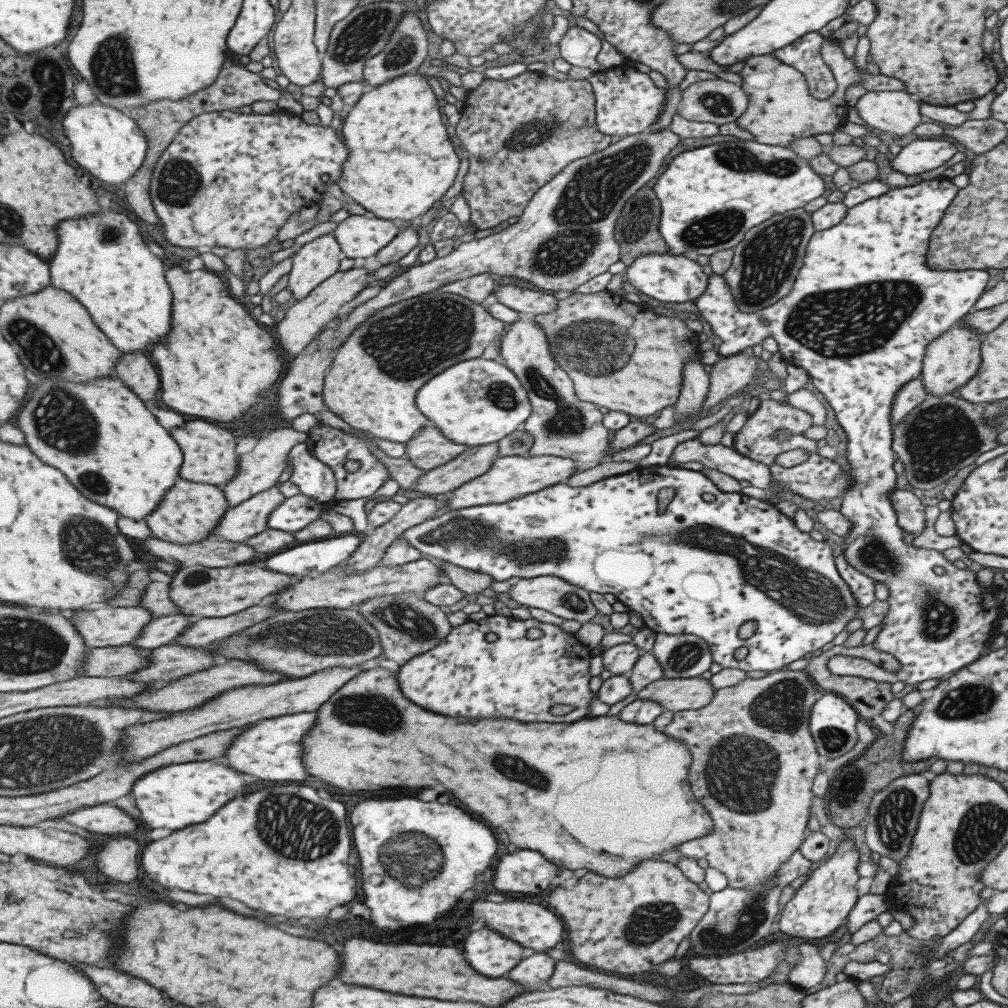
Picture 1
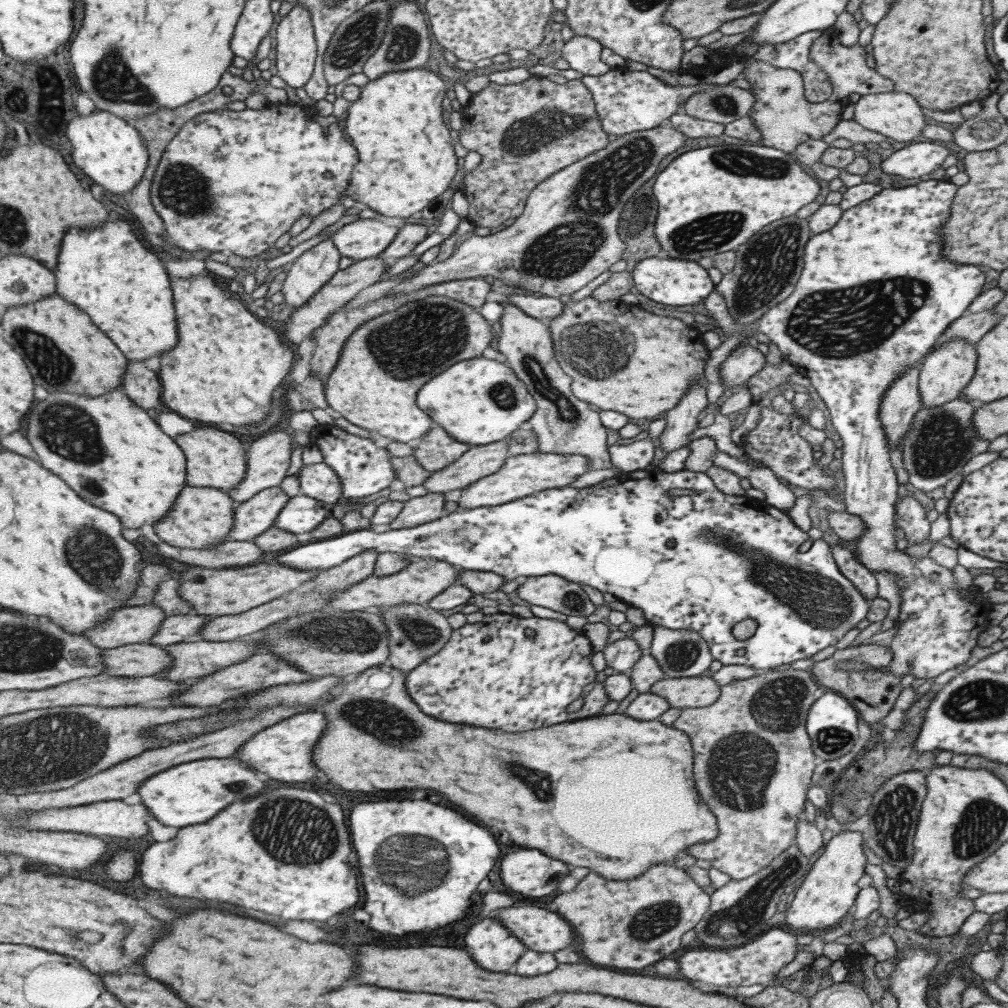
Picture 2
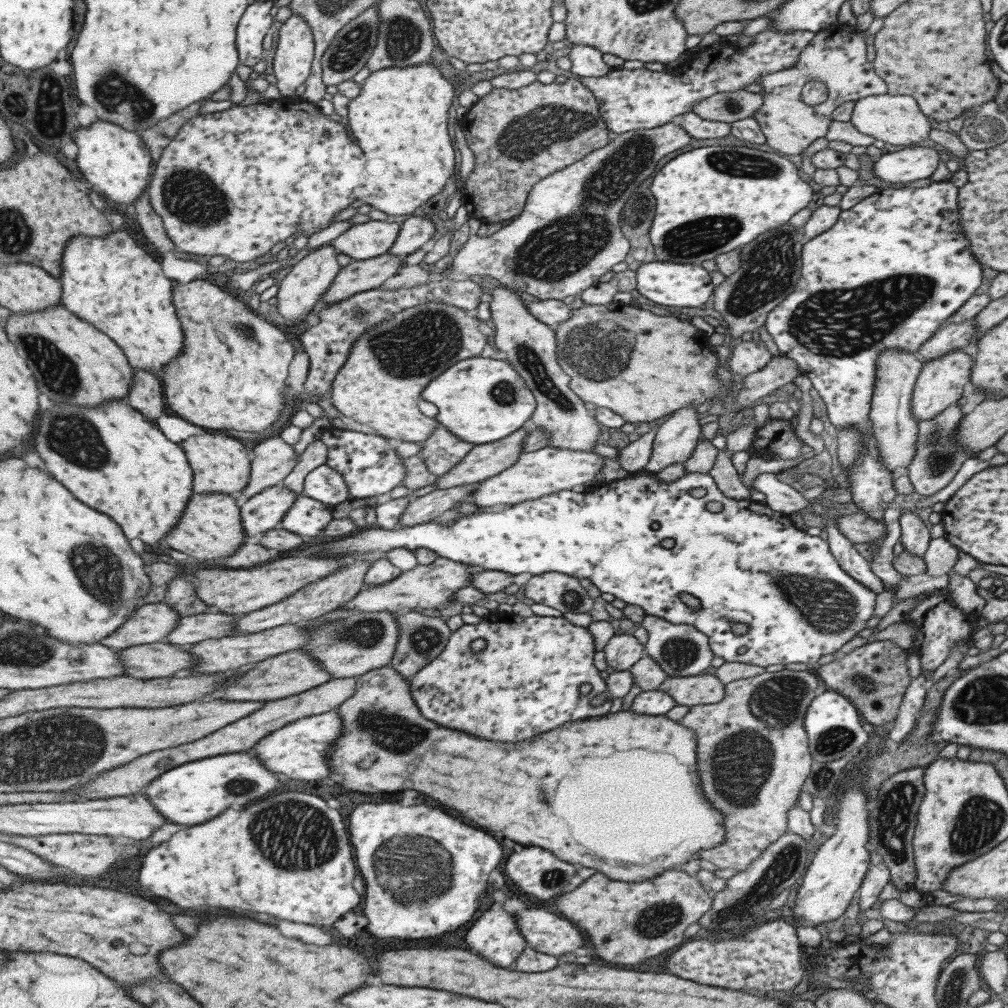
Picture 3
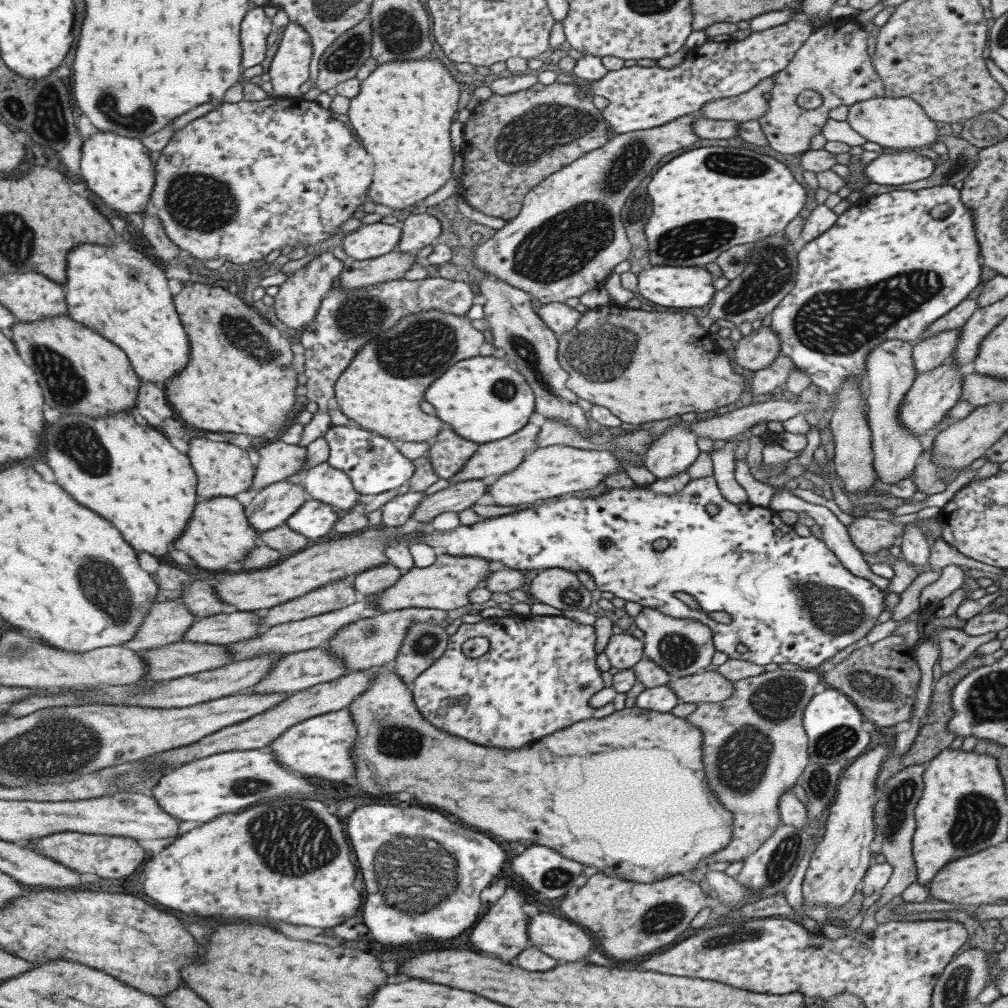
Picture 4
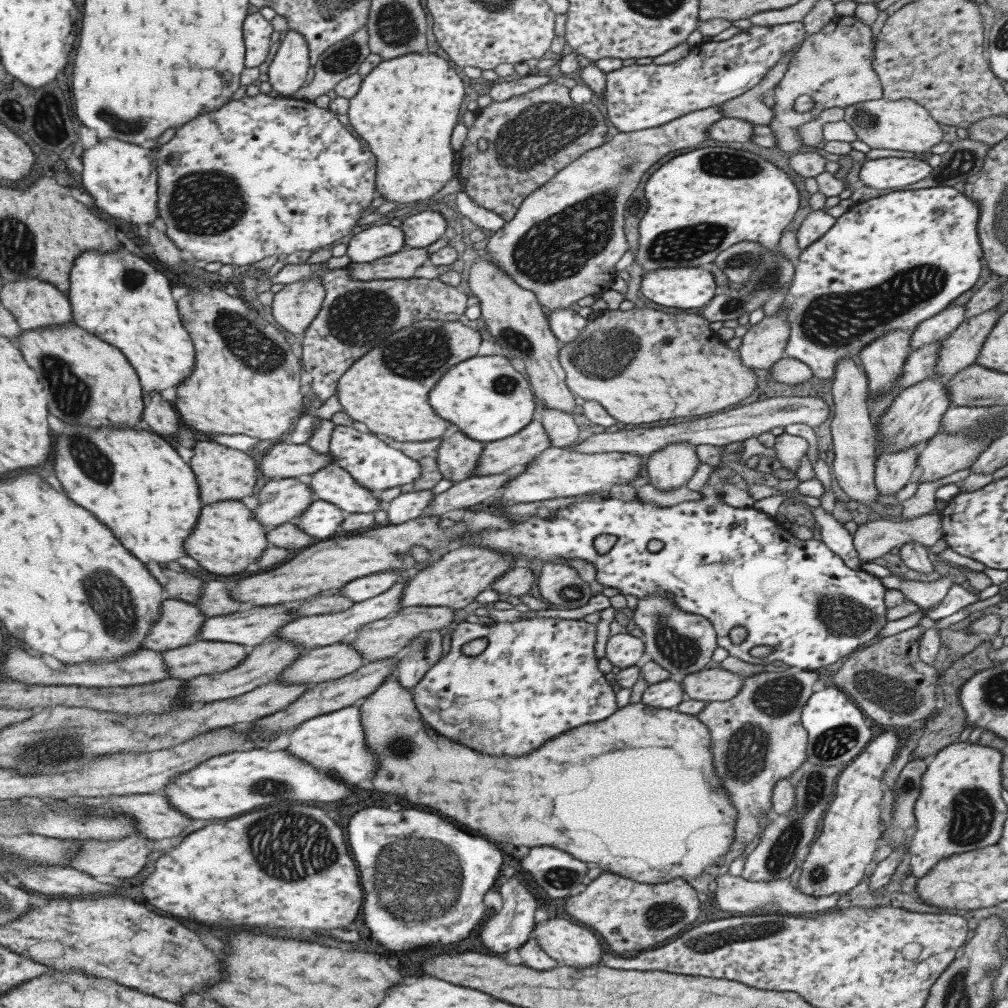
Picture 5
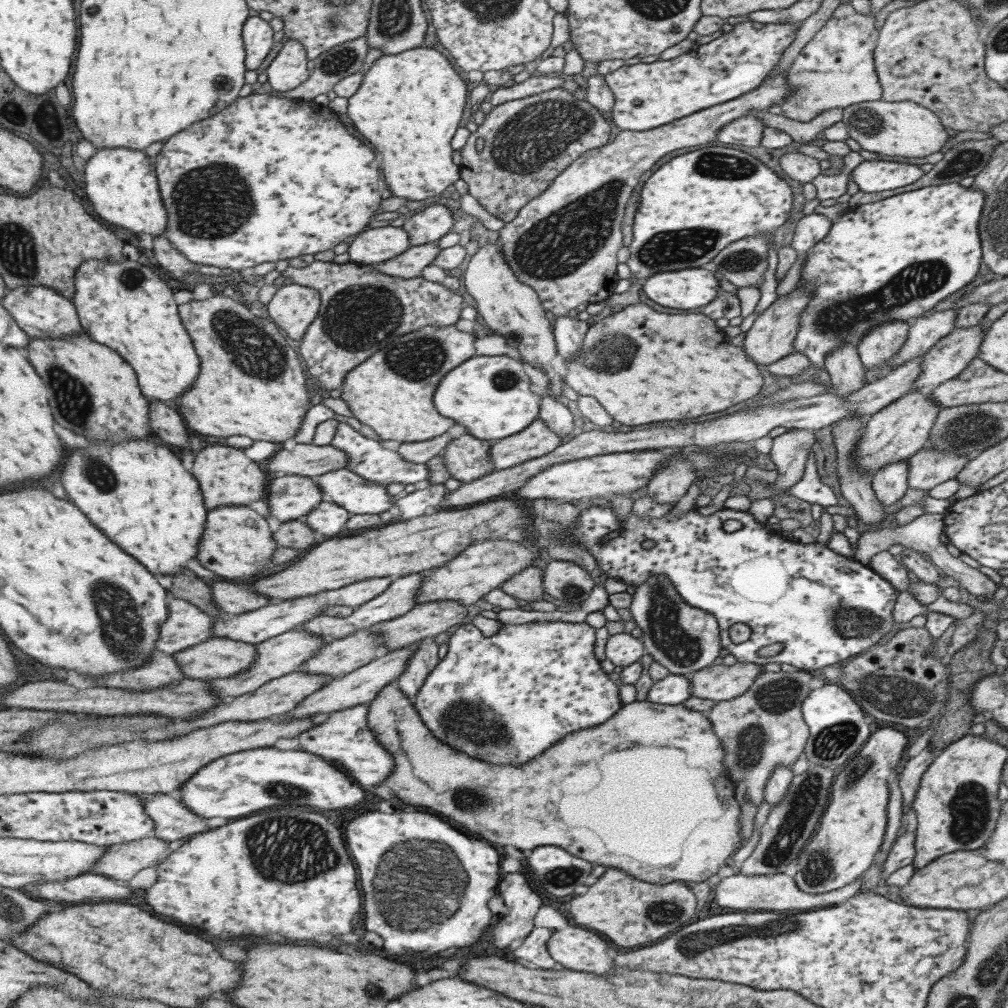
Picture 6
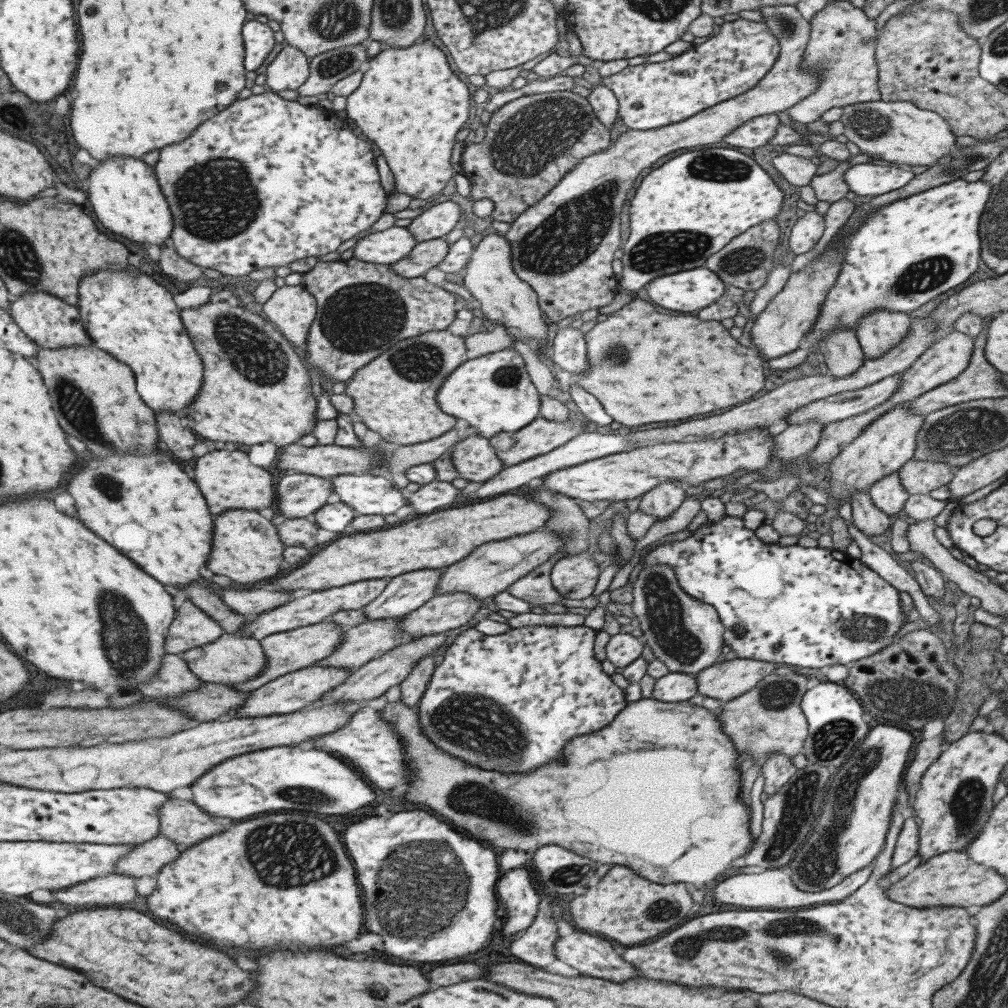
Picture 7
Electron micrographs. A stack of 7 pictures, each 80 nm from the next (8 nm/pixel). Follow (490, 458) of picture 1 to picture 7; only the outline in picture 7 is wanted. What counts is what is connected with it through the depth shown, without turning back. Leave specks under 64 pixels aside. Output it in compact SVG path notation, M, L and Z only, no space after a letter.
M537 416L527 426L512 433L512 445L496 455L505 467L510 467L569 442L581 434L583 428L585 425L580 420L570 420L569 417L564 421L552 421Z

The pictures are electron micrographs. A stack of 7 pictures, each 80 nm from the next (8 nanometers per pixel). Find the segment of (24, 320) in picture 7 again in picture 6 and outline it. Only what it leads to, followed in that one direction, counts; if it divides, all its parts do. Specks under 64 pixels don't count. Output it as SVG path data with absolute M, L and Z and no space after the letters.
M33 284L33 286L11 288L1 303L16 318L17 324L31 337L64 338L64 336L85 332L76 303L65 298L65 295L57 290L53 290L52 287Z

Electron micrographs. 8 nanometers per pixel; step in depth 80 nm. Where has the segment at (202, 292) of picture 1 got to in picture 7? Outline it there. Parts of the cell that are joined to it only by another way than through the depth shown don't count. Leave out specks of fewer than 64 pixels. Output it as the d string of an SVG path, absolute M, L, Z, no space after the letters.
M222 301L214 304L207 302L197 308L183 308L180 315L188 329L189 338L203 362L203 384L193 406L189 406L187 414L187 416L193 414L193 430L199 440L234 442L247 446L270 442L281 449L285 444L296 442L305 434L312 432L316 400L311 395L307 366L300 352L285 340L271 321L261 318L249 307L240 304L230 306Z

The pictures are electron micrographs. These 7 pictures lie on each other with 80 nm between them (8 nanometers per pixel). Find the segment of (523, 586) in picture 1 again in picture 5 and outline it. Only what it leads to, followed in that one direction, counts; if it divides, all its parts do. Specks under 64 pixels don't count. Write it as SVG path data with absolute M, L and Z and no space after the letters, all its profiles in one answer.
M545 561L537 578L537 590L550 607L571 610L583 606L591 591L589 585L570 566Z

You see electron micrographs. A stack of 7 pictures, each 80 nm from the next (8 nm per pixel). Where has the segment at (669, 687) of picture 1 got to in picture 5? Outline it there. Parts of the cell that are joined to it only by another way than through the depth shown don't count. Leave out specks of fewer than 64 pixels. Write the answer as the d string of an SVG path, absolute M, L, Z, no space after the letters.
M721 667L698 670L679 678L683 699L701 702L729 701L741 690L745 676L732 673Z

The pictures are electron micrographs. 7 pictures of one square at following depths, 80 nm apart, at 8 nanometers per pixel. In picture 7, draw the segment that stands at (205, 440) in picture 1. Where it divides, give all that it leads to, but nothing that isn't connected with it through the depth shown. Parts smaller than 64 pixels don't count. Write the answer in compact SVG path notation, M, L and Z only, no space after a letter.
M215 449L203 454L195 460L193 466L194 479L209 506L209 514L221 514L226 510L263 510L274 508L275 482L271 481L273 473L249 462L248 456L237 450Z

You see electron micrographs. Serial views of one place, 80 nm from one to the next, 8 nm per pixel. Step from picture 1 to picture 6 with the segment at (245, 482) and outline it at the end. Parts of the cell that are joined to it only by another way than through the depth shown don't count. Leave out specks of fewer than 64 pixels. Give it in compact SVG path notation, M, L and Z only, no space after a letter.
M296 444L291 450L279 449L262 465L264 472L273 477L297 475L320 477L326 472L346 468L348 458L334 446Z

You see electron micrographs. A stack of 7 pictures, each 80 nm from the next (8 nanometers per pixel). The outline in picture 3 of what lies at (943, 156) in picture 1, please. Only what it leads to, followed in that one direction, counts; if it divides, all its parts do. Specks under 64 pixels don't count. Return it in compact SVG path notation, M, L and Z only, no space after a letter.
M911 146L875 157L873 174L883 180L913 182L928 179L937 168L939 152L931 147Z

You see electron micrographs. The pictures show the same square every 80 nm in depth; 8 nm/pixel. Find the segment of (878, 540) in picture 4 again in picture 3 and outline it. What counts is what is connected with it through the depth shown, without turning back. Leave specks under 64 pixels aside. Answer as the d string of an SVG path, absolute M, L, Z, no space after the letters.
M863 512L836 517L839 532L853 544L874 544L885 538L886 530L883 521L873 520Z

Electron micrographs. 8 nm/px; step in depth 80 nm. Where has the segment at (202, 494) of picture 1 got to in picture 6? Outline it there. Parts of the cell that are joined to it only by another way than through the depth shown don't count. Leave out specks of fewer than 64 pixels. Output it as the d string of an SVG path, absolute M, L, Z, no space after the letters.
M228 505L207 512L203 538L197 548L197 560L203 568L234 583L261 574L276 549L267 522L247 506Z

